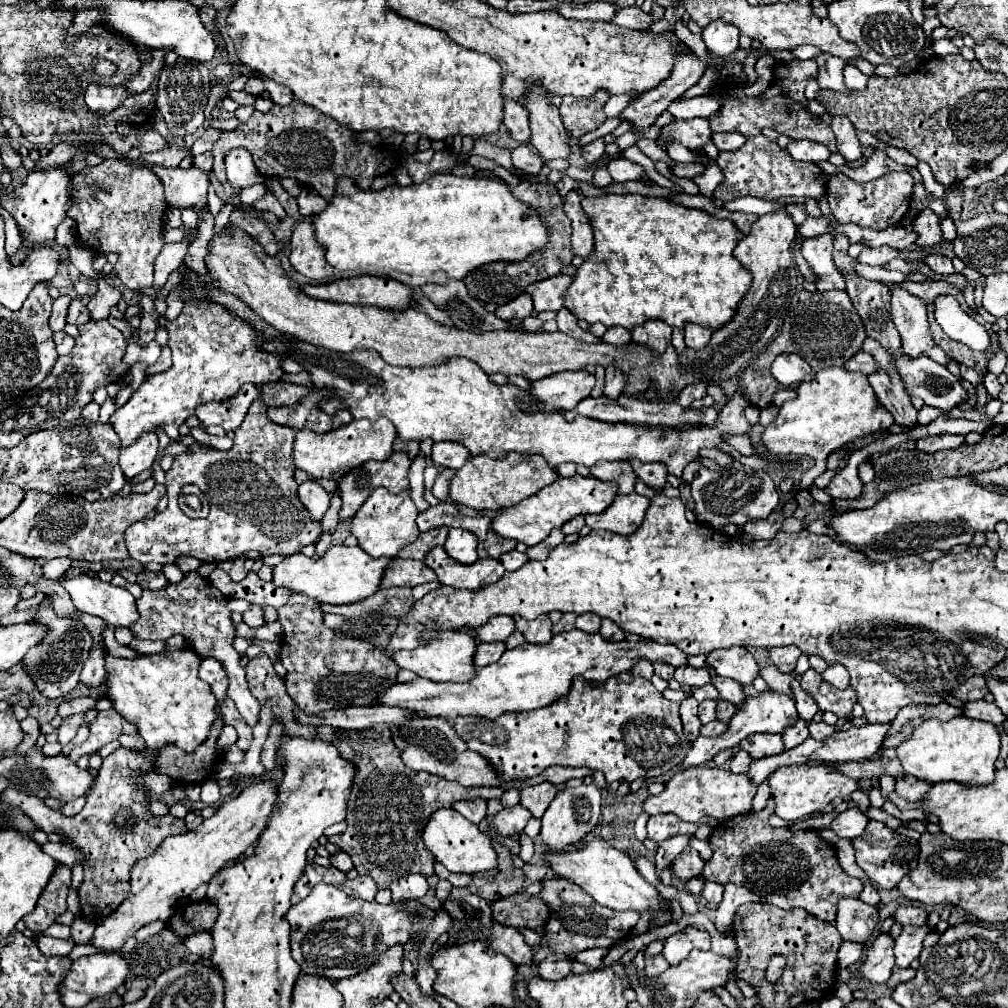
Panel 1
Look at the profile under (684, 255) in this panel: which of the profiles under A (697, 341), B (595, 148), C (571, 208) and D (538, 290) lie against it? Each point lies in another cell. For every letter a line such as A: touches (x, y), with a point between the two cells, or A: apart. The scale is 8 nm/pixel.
A: touches (698, 324)
B: apart
C: touches (590, 224)
D: touches (566, 291)

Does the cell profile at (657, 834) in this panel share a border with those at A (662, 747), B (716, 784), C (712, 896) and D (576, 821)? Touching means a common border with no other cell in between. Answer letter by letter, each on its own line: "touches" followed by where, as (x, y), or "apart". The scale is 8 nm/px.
A: apart
B: touches (674, 814)
C: apart
D: apart

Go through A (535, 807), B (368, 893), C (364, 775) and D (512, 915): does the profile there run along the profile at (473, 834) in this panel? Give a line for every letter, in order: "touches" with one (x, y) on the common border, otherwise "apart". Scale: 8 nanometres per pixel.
A: apart
B: apart
C: touches (424, 829)
D: apart

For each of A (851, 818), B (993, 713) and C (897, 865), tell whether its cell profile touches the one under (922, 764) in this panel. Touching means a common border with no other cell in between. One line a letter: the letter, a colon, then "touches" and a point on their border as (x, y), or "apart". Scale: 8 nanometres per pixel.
A: apart
B: touches (981, 720)
C: apart

